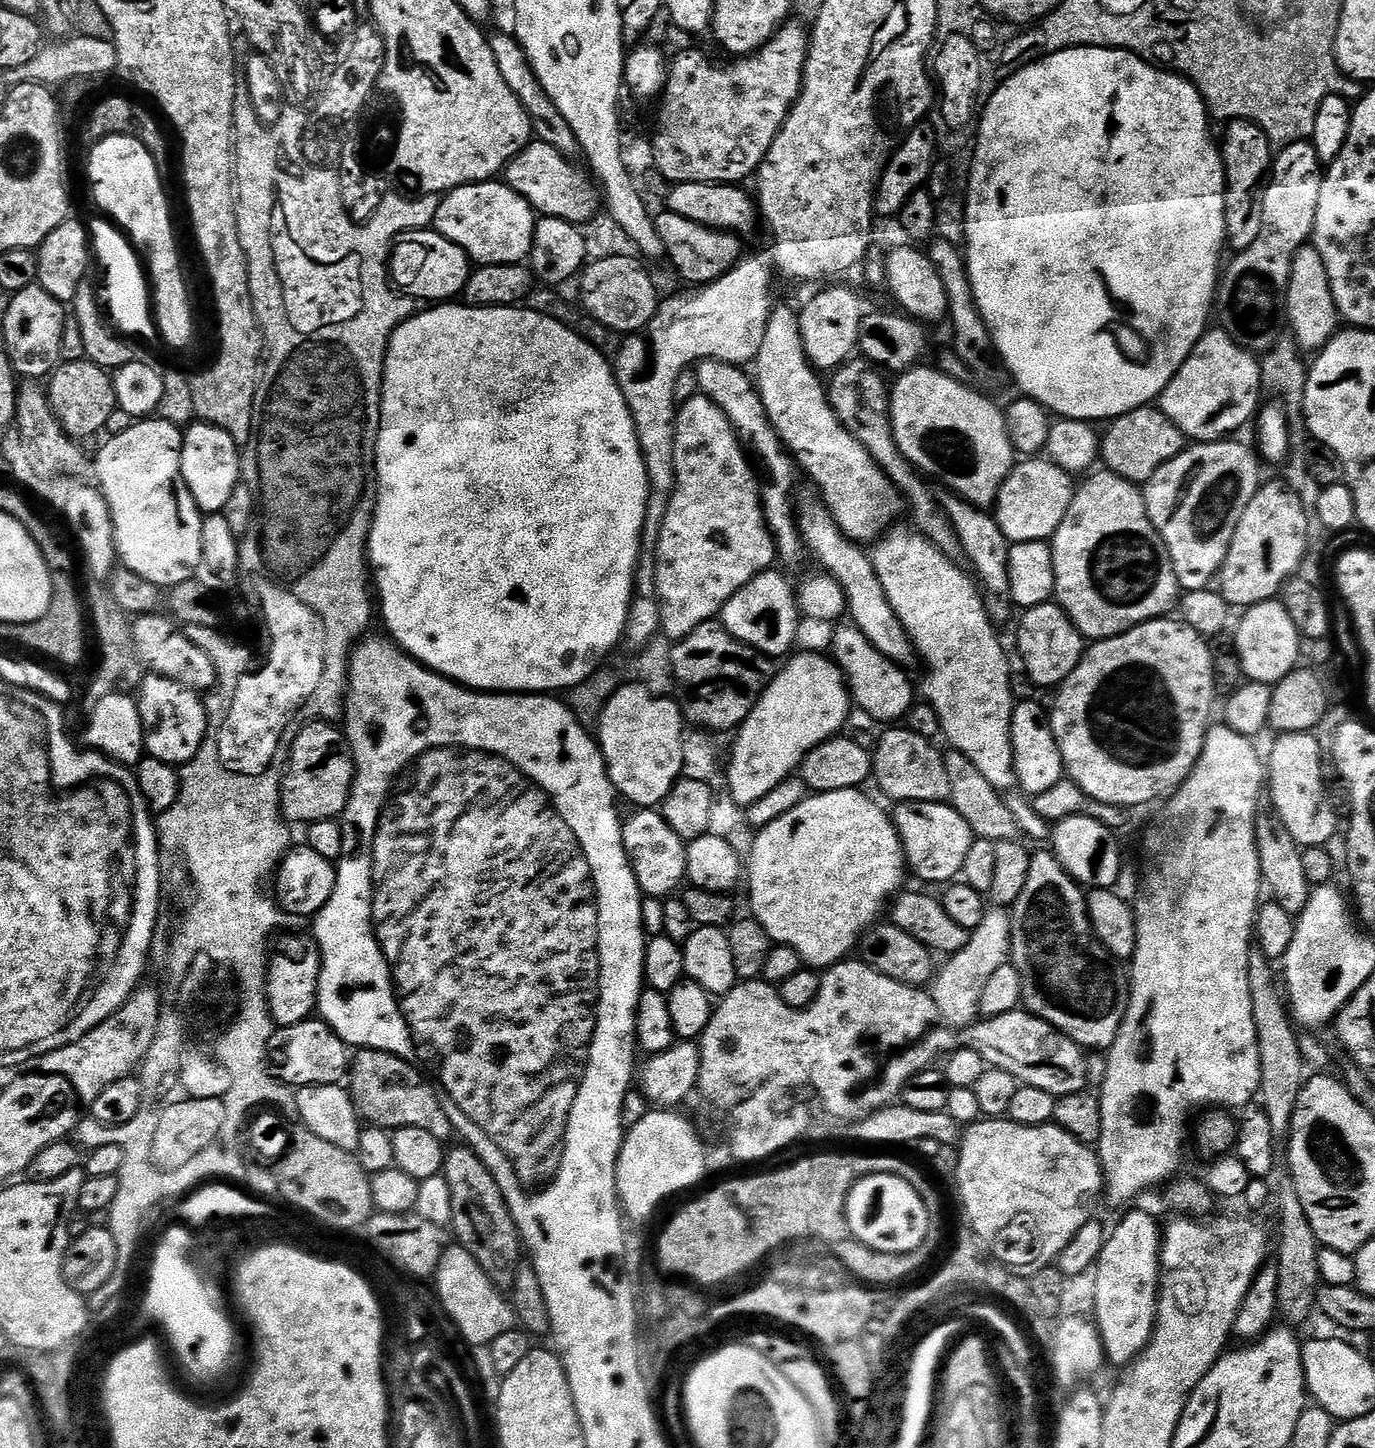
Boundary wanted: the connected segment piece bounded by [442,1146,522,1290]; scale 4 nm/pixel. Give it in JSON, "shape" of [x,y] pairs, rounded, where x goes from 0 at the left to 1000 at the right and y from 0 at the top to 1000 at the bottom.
{"shape":[[[340,791],[327,792],[323,797],[323,809],[325,818],[327,819],[327,833],[329,834],[328,850],[332,850],[333,859],[337,861],[347,869],[348,874],[364,891],[372,890],[375,878],[380,874],[380,857],[378,850],[375,849],[374,841],[369,835],[359,811],[353,808],[353,802],[345,797]]]}

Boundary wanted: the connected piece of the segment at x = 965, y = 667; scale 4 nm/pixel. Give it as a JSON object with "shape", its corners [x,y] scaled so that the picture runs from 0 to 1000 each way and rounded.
{"shape":[[[649,367],[636,374],[633,383],[639,402],[641,402],[641,407],[644,407],[647,419],[650,419],[650,424],[653,424],[656,432],[662,438],[667,454],[675,461],[671,483],[681,492],[681,499],[685,508],[687,506],[690,511],[689,514],[702,521],[721,544],[735,545],[739,541],[736,517],[736,464],[733,462],[733,453],[724,440],[725,434],[719,426],[716,412],[711,401],[702,393],[694,391],[691,385],[686,384],[671,370],[660,367]]]}

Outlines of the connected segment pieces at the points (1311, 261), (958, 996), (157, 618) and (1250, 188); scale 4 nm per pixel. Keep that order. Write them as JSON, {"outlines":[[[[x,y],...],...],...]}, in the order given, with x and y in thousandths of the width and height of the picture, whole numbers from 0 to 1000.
{"outlines":[[[[953,170],[945,171],[944,175],[941,175],[937,198],[935,224],[938,227],[938,232],[949,244],[956,244],[968,236],[973,229],[972,223],[975,223],[975,221],[976,219],[972,214],[970,203],[967,200],[967,192],[964,190],[961,175],[959,175],[959,173]]],[[[722,626],[716,629],[716,636],[706,642],[706,644],[705,651],[703,651],[698,657],[692,658],[684,669],[683,666],[676,680],[676,687],[682,695],[684,705],[696,711],[703,710],[713,702],[714,684],[717,684],[717,678],[720,678],[726,667],[734,665],[737,644],[735,632],[729,626]]],[[[116,422],[108,423],[95,429],[99,454],[108,465],[124,468],[140,478],[153,479],[159,470],[157,461],[153,452],[150,452],[147,446],[141,446],[141,443],[138,443],[136,436],[132,435],[132,432],[126,428],[124,425],[116,425]]],[[[897,83],[892,86],[889,96],[892,131],[892,169],[897,175],[908,171],[918,159],[918,137],[925,118],[927,103],[921,93],[912,84]]]]}

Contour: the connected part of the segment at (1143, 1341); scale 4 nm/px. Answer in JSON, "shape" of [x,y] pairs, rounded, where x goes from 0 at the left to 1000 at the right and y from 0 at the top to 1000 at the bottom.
{"shape":[[[820,837],[815,843],[812,849],[805,852],[803,863],[797,869],[796,882],[797,887],[794,890],[794,898],[797,900],[796,914],[803,928],[803,935],[807,940],[814,943],[820,943],[832,933],[841,917],[841,896],[844,885],[844,860],[845,848],[835,837]]]}

